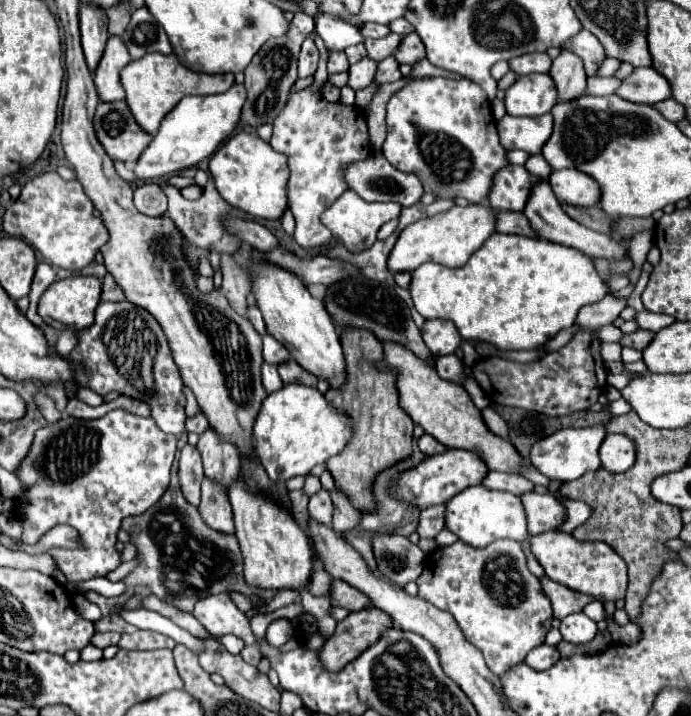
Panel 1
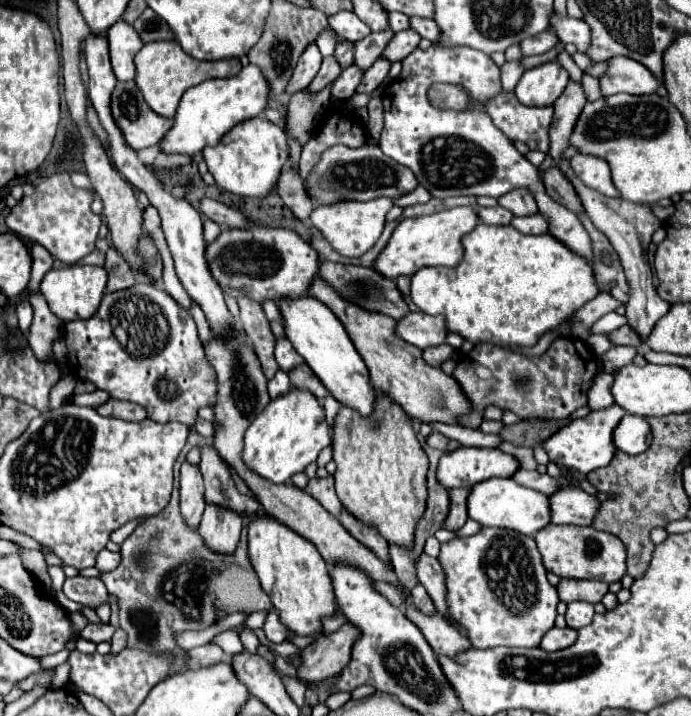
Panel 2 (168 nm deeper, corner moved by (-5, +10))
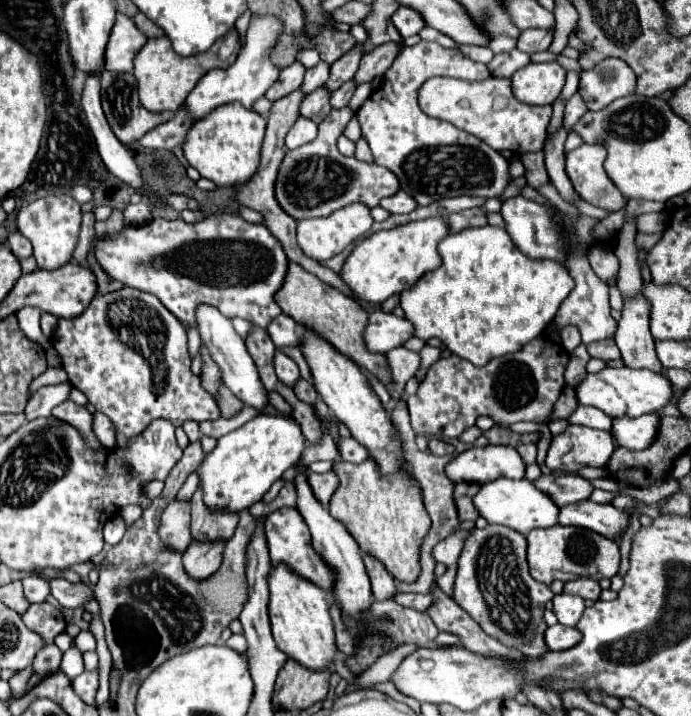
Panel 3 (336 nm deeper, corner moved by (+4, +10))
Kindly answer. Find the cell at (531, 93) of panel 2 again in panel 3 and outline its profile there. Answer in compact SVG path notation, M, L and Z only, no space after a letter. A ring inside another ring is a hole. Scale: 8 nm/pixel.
M558 62L526 64L512 74L514 96L526 104L552 104L562 92L566 70Z

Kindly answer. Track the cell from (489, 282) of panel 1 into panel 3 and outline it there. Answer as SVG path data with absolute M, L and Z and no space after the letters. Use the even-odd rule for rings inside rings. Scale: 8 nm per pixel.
M482 226L448 234L438 244L438 254L442 266L420 278L412 290L402 292L400 306L406 320L412 322L416 338L424 342L438 338L452 354L472 362L474 366L484 366L492 358L518 352L518 348L534 340L534 336L540 336L574 288L574 280L564 266L554 264L552 260L528 260L518 252L504 228Z

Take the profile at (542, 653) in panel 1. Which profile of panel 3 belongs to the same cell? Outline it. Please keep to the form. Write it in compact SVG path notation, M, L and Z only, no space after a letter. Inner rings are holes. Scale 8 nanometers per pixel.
M556 624L546 630L546 644L550 650L562 652L562 650L576 646L580 640L582 640L582 634L578 628L568 628L568 626Z

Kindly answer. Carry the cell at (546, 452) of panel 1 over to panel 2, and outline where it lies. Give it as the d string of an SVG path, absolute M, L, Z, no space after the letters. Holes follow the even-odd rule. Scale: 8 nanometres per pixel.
M613 404L609 408L601 408L601 410L593 410L585 418L577 418L571 424L563 426L559 432L555 432L555 436L547 438L541 446L549 454L551 462L571 468L571 470L577 470L581 474L589 474L595 468L607 466L611 462L611 458L615 456L617 448L613 444L611 434L623 416L625 416L625 410L619 404Z

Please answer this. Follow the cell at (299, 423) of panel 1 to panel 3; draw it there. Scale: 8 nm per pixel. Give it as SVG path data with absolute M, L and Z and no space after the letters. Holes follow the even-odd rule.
M258 414L238 430L222 436L216 448L206 454L196 468L206 508L210 512L224 510L240 514L242 510L260 502L282 472L296 464L304 450L304 442L306 440L298 422L274 414Z

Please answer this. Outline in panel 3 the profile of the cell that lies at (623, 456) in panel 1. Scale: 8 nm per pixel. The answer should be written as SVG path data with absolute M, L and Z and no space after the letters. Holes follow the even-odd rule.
M656 414L640 416L638 420L614 420L614 438L620 446L628 450L644 450L648 448L658 434L660 418Z

